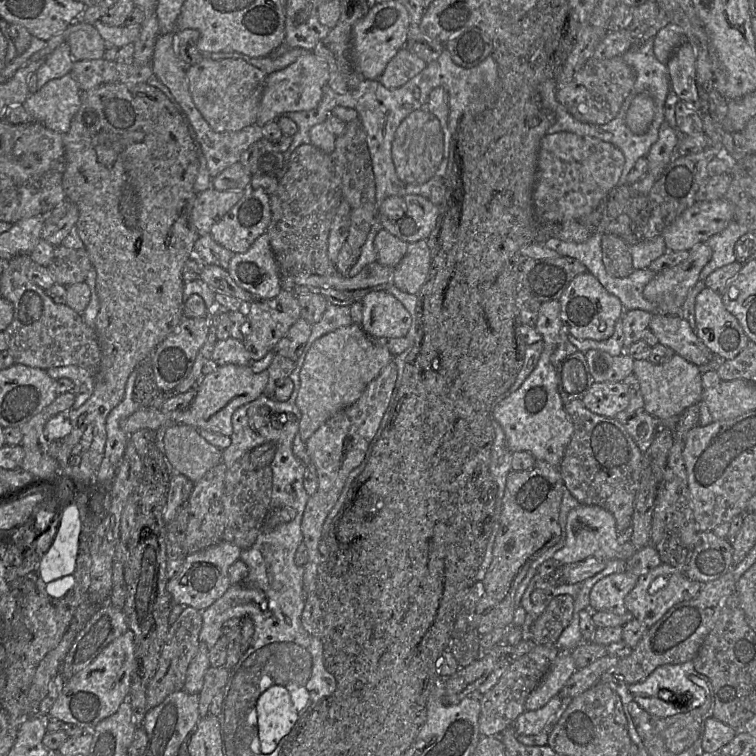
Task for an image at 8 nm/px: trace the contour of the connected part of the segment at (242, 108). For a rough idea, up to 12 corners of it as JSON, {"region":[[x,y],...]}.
{"region":[[204,57],[186,70],[210,128],[256,123],[267,74]]}

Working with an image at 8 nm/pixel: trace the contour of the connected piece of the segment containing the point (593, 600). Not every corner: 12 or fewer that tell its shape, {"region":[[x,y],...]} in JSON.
{"region":[[622,571],[591,589],[589,610],[624,615],[638,578]]}

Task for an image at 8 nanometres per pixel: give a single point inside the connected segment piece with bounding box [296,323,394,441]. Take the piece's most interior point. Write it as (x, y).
(338, 367)

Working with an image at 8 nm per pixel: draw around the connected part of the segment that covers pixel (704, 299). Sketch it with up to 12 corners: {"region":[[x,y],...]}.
{"region":[[696,297],[698,338],[722,360],[750,341],[722,297]]}

